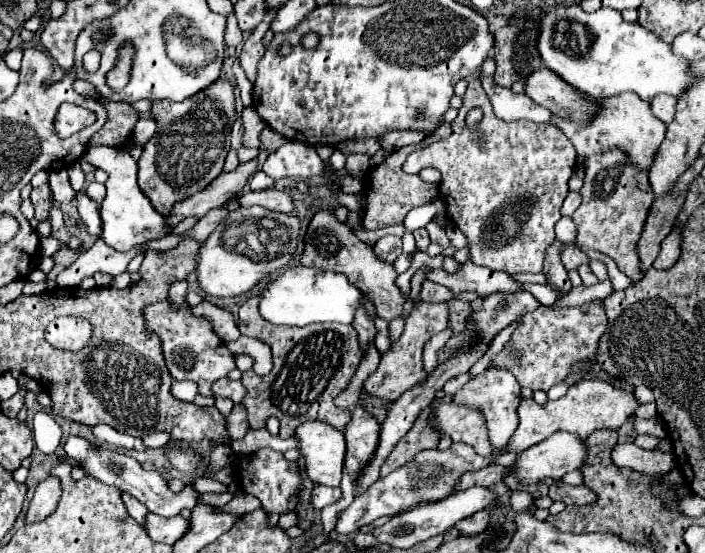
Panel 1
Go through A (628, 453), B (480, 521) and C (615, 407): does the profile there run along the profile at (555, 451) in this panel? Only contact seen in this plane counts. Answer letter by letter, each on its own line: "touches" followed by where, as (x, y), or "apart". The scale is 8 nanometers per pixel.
A: apart
B: apart
C: touches (551, 435)

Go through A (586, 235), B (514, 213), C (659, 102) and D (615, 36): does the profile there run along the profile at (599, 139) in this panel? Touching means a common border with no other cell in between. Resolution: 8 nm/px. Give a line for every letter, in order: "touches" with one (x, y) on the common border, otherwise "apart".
A: touches (623, 151)
B: touches (565, 137)
C: touches (655, 115)
D: touches (622, 93)

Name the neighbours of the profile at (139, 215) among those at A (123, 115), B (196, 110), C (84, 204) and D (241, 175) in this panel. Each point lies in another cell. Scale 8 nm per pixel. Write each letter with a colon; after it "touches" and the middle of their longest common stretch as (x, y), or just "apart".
A: touches (109, 145)
B: touches (143, 191)
C: touches (100, 222)
D: touches (166, 226)

